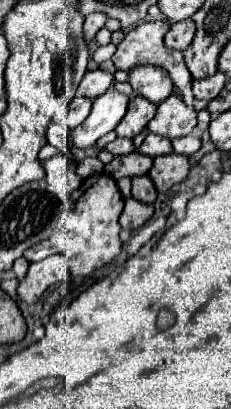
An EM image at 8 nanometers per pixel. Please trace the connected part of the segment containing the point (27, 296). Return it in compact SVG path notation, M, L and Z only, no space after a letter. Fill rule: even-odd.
M54 254L44 261L30 263L26 277L18 285L18 297L20 297L20 301L34 305L34 303L38 303L38 299L42 297L42 293L50 285L57 282L66 282L69 274L71 273L68 261L63 255Z

